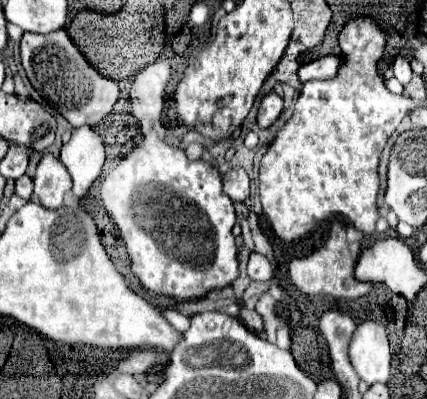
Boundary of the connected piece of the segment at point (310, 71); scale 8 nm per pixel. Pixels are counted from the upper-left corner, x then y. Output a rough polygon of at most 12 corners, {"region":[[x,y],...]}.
{"region":[[324,56],[298,70],[302,82],[334,78],[338,56]]}

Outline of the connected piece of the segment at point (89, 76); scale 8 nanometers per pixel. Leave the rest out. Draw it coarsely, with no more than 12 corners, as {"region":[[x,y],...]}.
{"region":[[64,30],[26,32],[20,56],[48,106],[74,128],[102,122],[118,84]]}

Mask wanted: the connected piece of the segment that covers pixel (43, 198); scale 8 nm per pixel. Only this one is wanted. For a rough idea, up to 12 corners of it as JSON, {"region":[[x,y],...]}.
{"region":[[44,154],[36,168],[30,202],[62,206],[72,188],[64,164]]}

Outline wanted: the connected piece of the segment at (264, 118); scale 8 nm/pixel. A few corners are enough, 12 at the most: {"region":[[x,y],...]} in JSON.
{"region":[[276,92],[262,98],[258,126],[270,128],[282,112],[282,98]]}

